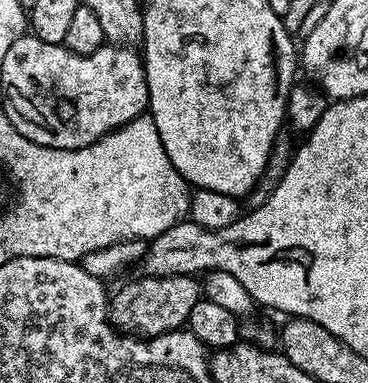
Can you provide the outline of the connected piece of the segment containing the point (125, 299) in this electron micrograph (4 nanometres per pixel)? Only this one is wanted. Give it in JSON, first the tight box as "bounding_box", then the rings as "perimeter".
{"bounding_box":[108,275,202,338],"perimeter":[[[141,275],[140,280],[132,280],[124,284],[120,292],[113,291],[108,302],[108,319],[117,330],[147,338],[150,336],[161,336],[167,332],[174,332],[183,329],[190,318],[190,310],[194,302],[202,299],[202,284],[196,276],[145,276]]]}

